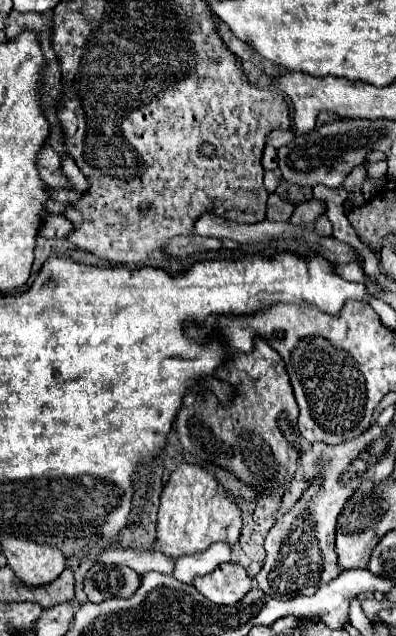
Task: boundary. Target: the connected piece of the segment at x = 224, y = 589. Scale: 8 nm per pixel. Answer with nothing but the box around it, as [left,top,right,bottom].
[193,562,251,604]

